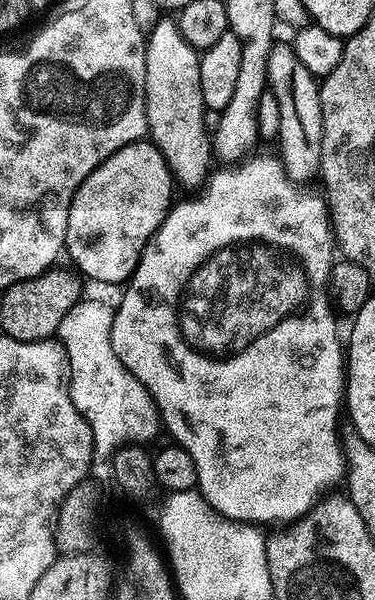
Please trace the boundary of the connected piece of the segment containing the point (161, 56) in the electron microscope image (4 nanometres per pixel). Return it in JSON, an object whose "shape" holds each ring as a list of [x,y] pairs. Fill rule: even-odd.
{"shape":[[[162,18],[145,42],[145,109],[149,123],[148,139],[163,154],[174,181],[185,188],[200,189],[211,175],[209,163],[215,157],[211,132],[205,127],[203,90],[199,90],[198,49],[192,48],[177,28],[176,19]]]}

